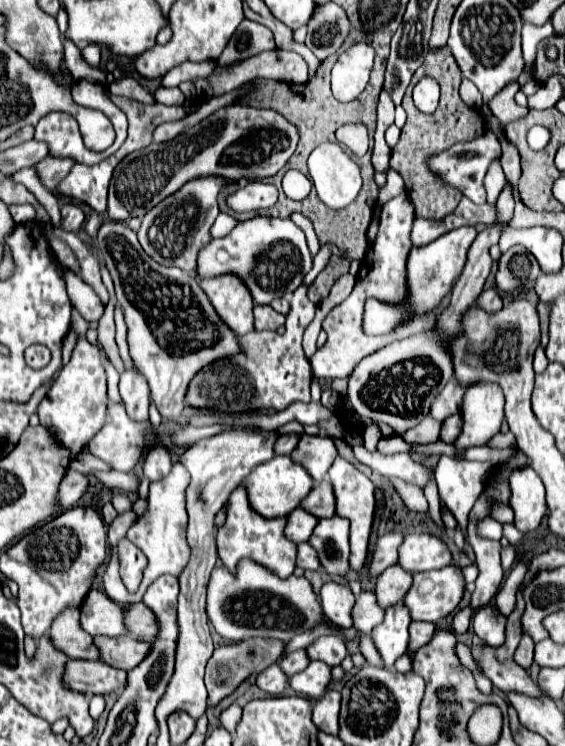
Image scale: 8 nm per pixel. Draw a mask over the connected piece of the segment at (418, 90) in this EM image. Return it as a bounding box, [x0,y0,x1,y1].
[414,79,440,113]

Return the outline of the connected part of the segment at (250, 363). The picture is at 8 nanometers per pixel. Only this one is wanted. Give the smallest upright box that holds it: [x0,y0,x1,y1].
[186,287,316,415]

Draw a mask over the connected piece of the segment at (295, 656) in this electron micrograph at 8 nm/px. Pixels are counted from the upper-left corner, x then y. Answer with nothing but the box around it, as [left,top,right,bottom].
[278,649,310,677]

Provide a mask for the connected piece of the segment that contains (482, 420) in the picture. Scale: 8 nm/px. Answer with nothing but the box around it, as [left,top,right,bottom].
[454,383,504,451]

